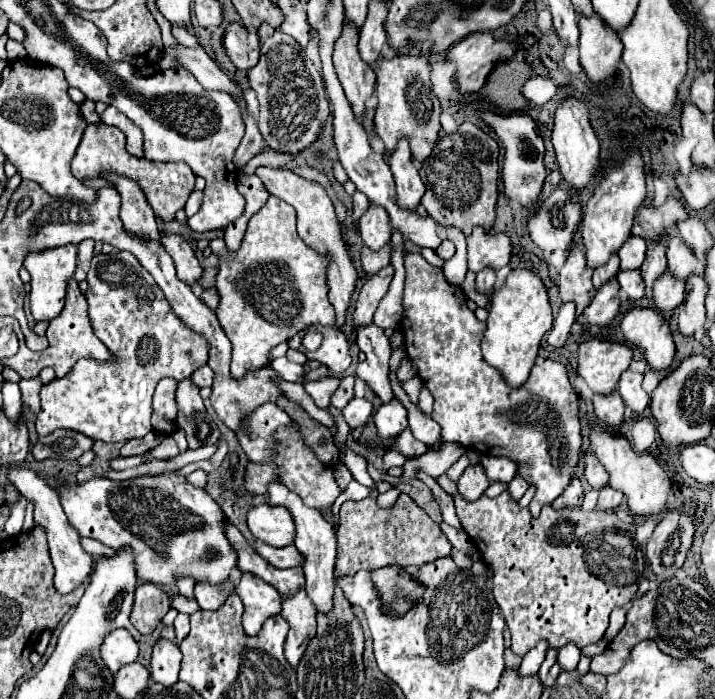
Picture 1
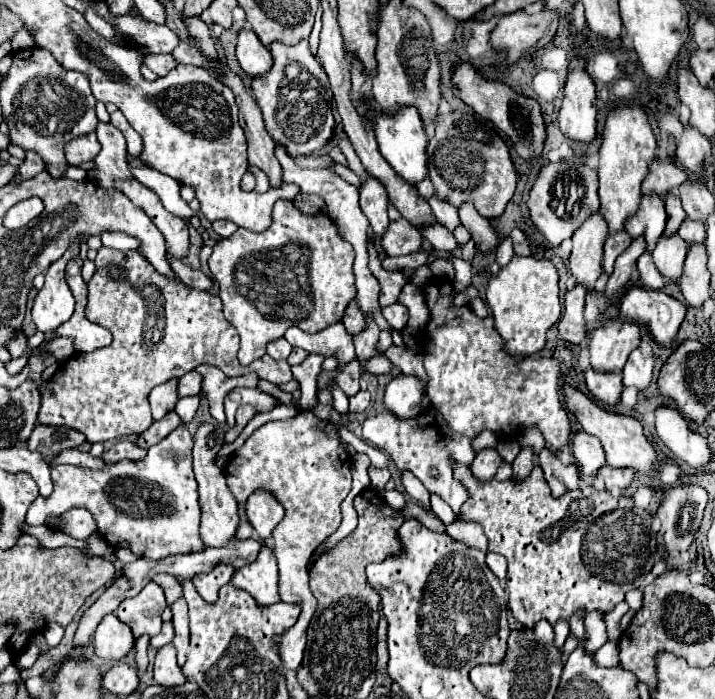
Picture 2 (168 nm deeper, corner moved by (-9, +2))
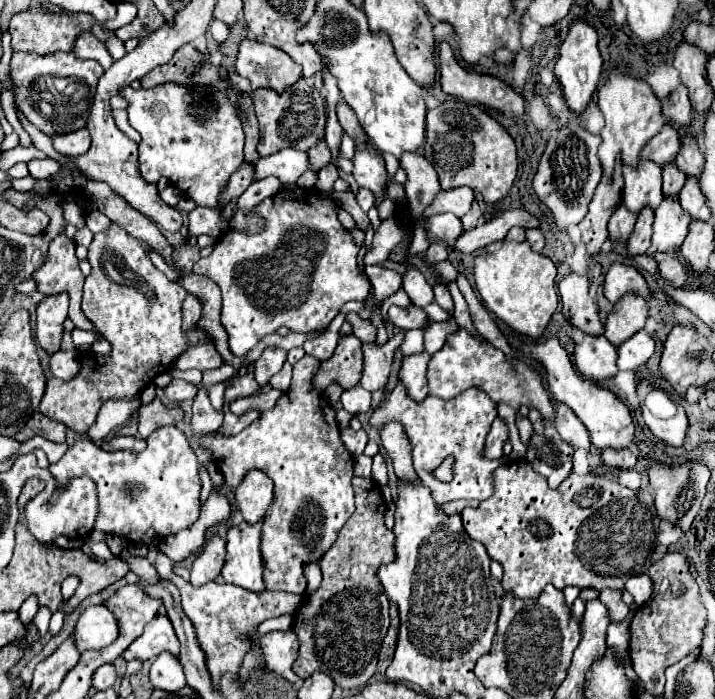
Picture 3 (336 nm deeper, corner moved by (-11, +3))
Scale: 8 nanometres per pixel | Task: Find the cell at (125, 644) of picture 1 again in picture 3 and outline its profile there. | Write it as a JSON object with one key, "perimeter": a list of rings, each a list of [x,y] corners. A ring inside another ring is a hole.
{"perimeter":[[[104,605],[88,607],[76,623],[74,637],[76,637],[76,647],[80,651],[104,649],[112,645],[118,637],[116,617]]]}

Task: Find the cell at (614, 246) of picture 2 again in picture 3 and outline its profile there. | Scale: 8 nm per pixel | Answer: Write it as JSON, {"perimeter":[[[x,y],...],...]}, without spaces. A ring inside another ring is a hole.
{"perimeter":[[[620,205],[614,213],[614,217],[610,219],[610,225],[608,225],[608,233],[610,233],[610,241],[620,241],[622,245],[626,245],[628,237],[632,235],[632,229],[634,229],[634,223],[636,223],[636,215],[628,213],[624,209],[624,205]]]}

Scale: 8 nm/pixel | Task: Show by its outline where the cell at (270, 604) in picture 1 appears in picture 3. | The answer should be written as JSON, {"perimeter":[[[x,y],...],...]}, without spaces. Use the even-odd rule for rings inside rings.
{"perimeter":[[[242,523],[240,527],[230,527],[226,537],[226,565],[222,569],[222,577],[226,583],[238,585],[248,591],[266,591],[264,583],[264,557],[260,551],[260,537],[262,537],[262,525],[248,525]]]}

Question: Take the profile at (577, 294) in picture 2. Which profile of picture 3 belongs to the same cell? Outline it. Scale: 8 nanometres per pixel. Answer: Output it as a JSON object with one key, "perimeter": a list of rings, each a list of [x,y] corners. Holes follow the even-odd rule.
{"perimeter":[[[570,273],[558,283],[558,293],[562,299],[564,319],[586,335],[600,335],[604,331],[598,319],[598,307],[588,293],[588,279]]]}

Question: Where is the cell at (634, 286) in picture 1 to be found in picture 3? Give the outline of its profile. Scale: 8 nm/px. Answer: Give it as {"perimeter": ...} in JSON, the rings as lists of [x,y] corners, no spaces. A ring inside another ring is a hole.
{"perimeter":[[[652,251],[650,257],[656,259],[656,263],[658,263],[658,275],[660,275],[664,281],[668,281],[672,287],[682,287],[682,285],[686,283],[684,265],[680,263],[680,259],[678,259],[676,255]]]}

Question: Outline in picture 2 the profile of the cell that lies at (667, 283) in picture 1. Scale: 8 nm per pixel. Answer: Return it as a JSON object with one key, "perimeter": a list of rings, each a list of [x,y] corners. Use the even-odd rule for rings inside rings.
{"perimeter":[[[670,234],[670,238],[666,238],[666,236],[658,238],[658,242],[652,250],[652,258],[654,258],[656,268],[662,272],[662,276],[676,282],[682,276],[686,252],[688,252],[686,242],[682,242],[682,238],[678,238],[678,234]]]}

